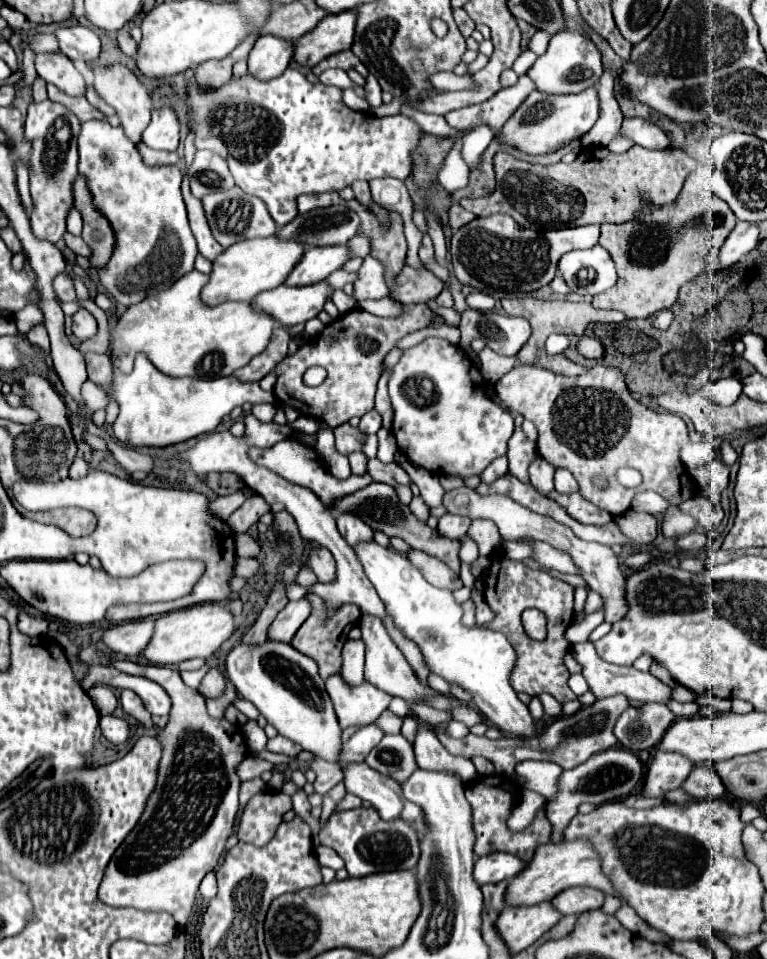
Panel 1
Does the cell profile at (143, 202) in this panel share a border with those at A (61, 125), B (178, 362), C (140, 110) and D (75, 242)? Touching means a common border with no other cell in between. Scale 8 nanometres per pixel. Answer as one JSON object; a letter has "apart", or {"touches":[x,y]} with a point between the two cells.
{"A":{"touches":[77,149]},"B":{"touches":[161,289]},"C":{"touches":[127,135]},"D":"apart"}

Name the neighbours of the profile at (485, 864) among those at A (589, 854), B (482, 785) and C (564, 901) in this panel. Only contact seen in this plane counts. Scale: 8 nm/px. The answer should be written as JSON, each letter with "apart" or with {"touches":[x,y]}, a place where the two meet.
{"A":{"touches":[519,873]},"B":{"touches":[504,851]},"C":"apart"}

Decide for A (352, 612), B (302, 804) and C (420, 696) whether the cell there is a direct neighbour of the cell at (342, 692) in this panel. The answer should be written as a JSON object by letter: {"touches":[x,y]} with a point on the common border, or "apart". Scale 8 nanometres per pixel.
{"A":{"touches":[332,674]},"B":"apart","C":{"touches":[379,687]}}

